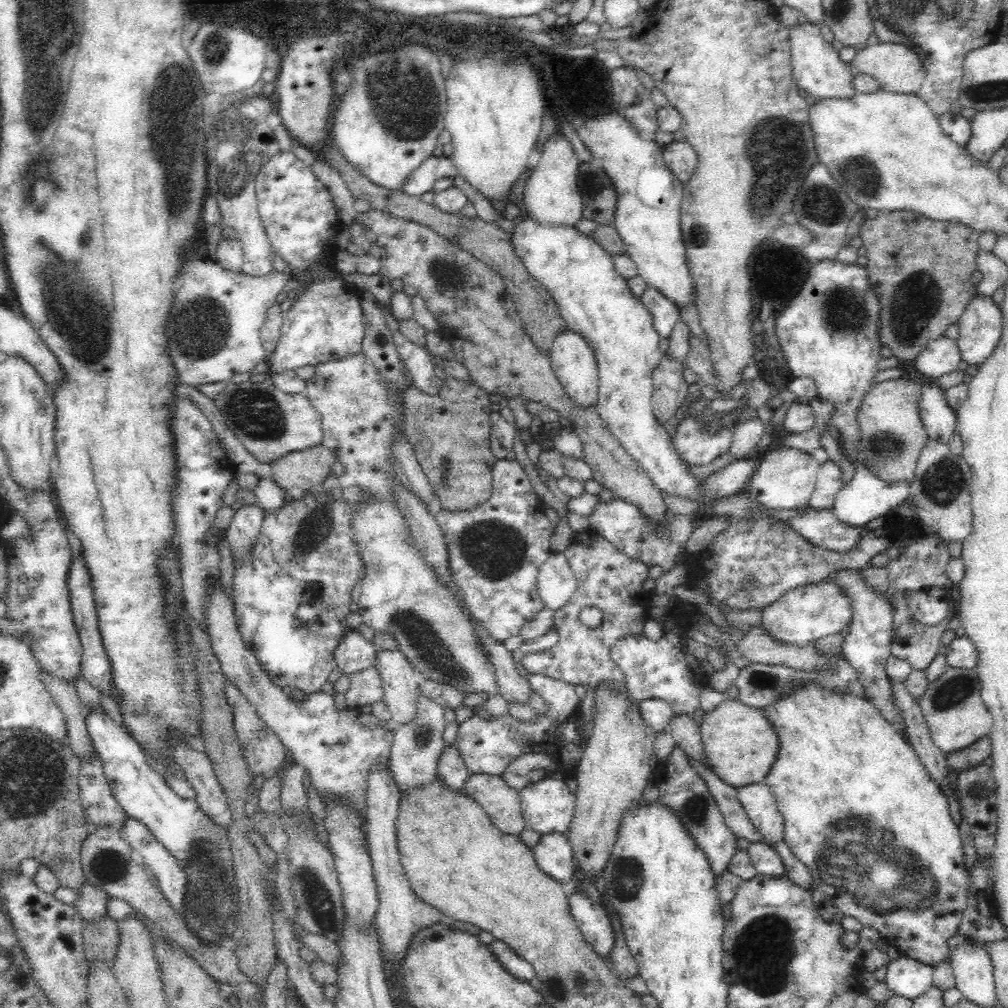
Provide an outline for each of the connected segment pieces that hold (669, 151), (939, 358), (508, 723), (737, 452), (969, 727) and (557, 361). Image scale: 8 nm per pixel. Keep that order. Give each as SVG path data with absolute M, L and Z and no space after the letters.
M673 140L671 143L665 144L662 160L664 165L682 183L685 183L696 172L697 154L692 145L685 140Z
M940 336L926 344L914 360L914 368L926 377L938 379L959 368L962 357L956 338Z
M555 624L552 628L545 632L539 638L524 642L520 648L511 652L516 670L528 679L534 693L541 696L548 706L548 712L538 715L538 721L535 724L520 722L510 715L507 717L491 717L486 721L482 719L482 715L472 715L467 720L459 724L457 736L454 740L454 747L460 752L460 757L466 765L469 774L489 774L500 775L506 766L510 764L510 760L514 760L520 754L528 754L528 752L543 752L548 754L556 764L557 772L553 775L558 777L574 777L576 768L582 752L588 744L590 738L591 725L588 726L585 734L578 729L580 724L581 711L580 700L574 691L575 685L568 684L556 678L550 678L544 674L532 674L528 672L522 664L524 655L533 655L542 651L554 648L560 640Z
M758 417L736 423L734 440L732 440L729 449L730 454L733 454L737 459L748 458L762 440L765 434L764 430L765 424Z
M950 667L919 698L932 743L947 756L992 732L993 716L981 697L981 680L975 669Z
M564 328L556 334L551 352L548 354L552 371L564 387L568 397L580 407L594 408L599 400L599 371L596 355L584 337L569 328Z

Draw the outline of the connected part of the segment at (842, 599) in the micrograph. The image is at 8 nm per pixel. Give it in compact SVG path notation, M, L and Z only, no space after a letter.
M826 579L818 584L804 585L785 592L774 604L762 609L760 625L762 631L766 631L771 638L802 648L824 636L838 634L844 626L848 626L851 617L848 597L834 581Z

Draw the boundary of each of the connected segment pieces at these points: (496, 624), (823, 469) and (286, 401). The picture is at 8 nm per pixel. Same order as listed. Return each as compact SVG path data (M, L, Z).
M516 459L497 460L492 474L493 491L488 502L468 512L449 512L438 508L435 519L446 541L453 590L462 595L467 614L474 616L478 625L486 628L492 638L504 642L512 636L518 636L522 626L545 606L538 592L537 576L540 565L554 551L551 549L550 537L555 527L546 517L544 503L534 493L526 472Z
M828 459L820 465L813 496L809 502L811 509L833 508L834 500L836 500L838 492L843 487L840 476L842 476L842 470L835 461Z
M271 380L264 382L227 382L224 392L213 401L226 417L228 427L252 456L270 463L294 451L321 445L323 438L321 415L304 395L288 395L274 387Z

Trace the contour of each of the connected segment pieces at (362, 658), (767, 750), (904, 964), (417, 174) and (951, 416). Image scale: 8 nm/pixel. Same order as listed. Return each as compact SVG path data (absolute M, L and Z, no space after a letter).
M356 628L345 631L343 637L344 642L340 642L335 651L337 668L342 673L352 674L374 667L377 651L373 642L366 642Z
M726 698L720 703L718 708L707 712L702 719L699 729L704 741L707 763L713 768L713 772L726 784L739 787L764 781L778 756L780 743L777 732L771 726L766 716L764 716L762 709L748 706L738 699Z
M901 955L888 961L887 968L884 982L892 995L914 1000L933 986L933 965Z
M432 155L424 160L424 163L420 164L420 167L416 168L411 175L408 175L401 190L410 196L420 197L424 192L431 190L437 180L456 175L456 168L449 157Z
M922 386L920 419L926 427L929 440L948 445L958 434L956 412L948 405L942 390L936 386Z

